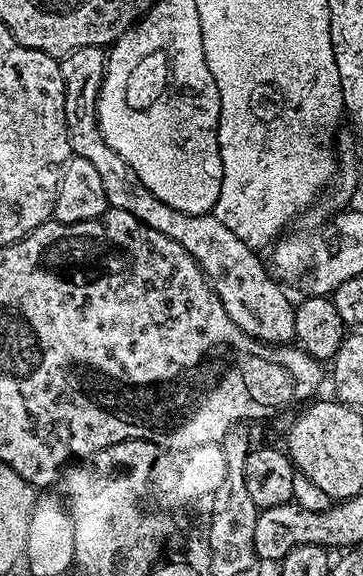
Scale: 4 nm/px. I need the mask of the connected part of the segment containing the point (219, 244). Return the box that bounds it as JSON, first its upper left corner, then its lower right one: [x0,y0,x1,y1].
[59,47,295,344]

